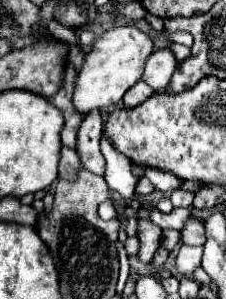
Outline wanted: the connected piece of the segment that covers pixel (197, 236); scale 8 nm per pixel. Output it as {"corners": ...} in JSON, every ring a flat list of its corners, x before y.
{"corners":[[190,217,182,229,182,241,184,241,184,245,202,245,206,241,204,223]]}

